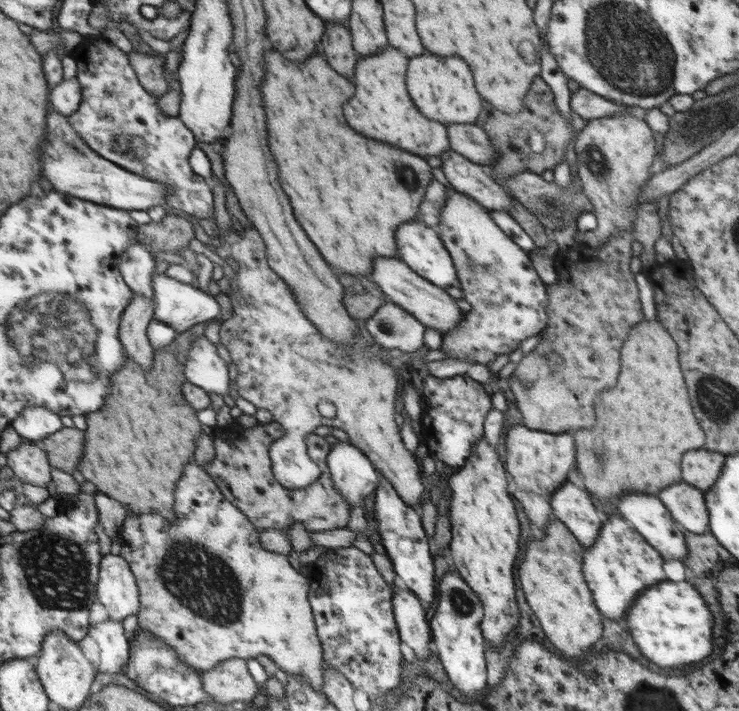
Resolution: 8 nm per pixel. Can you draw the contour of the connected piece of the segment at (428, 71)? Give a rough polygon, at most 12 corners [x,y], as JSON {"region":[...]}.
{"region":[[409,60],[409,95],[425,118],[474,124],[481,112],[467,64]]}

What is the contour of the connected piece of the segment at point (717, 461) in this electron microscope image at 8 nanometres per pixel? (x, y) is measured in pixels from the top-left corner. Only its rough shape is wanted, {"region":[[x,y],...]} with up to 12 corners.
{"region":[[689,450],[681,460],[685,482],[707,490],[721,472],[723,456]]}

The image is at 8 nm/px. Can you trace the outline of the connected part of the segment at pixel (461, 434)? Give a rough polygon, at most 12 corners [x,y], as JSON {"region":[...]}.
{"region":[[467,375],[422,385],[421,442],[461,466],[483,434],[489,396]]}

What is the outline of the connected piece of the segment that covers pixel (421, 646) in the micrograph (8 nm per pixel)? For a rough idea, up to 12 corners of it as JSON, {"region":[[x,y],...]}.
{"region":[[397,589],[393,614],[417,659],[428,657],[432,635],[425,607]]}

